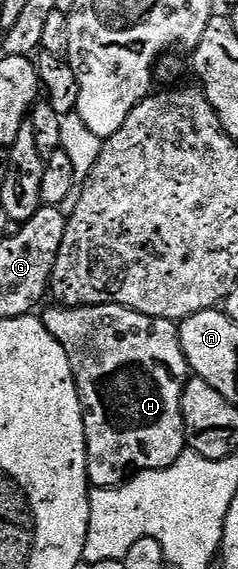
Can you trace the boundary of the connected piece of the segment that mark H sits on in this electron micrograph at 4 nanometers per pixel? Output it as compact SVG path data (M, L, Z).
M121 304L51 307L42 312L42 319L46 330L50 330L62 350L66 350L66 358L70 358L70 370L84 411L89 485L92 488L116 488L133 470L171 466L186 451L182 394L190 379L190 369L182 350L179 327L166 318L154 318Z

